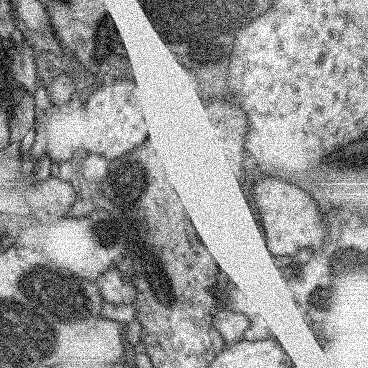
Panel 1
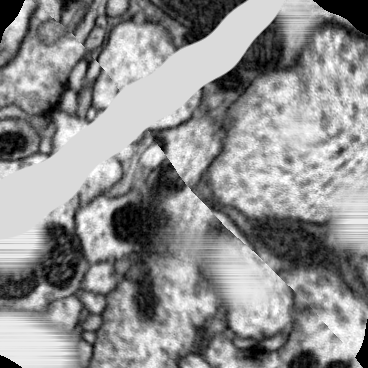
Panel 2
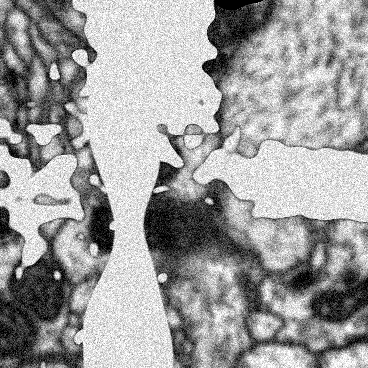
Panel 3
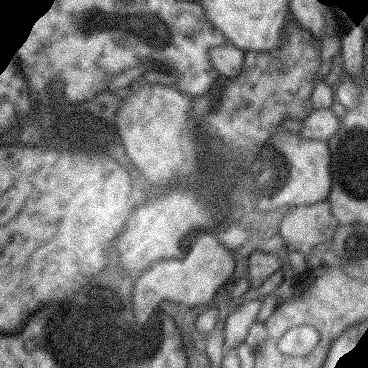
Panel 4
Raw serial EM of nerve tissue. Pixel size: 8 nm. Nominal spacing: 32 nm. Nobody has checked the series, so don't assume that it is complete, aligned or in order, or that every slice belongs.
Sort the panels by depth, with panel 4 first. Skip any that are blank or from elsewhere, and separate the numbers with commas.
4, 3, 2, 1

